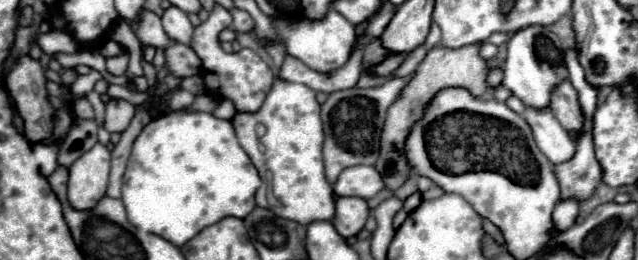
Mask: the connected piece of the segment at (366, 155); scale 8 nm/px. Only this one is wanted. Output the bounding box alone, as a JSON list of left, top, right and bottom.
[321,74,415,184]

